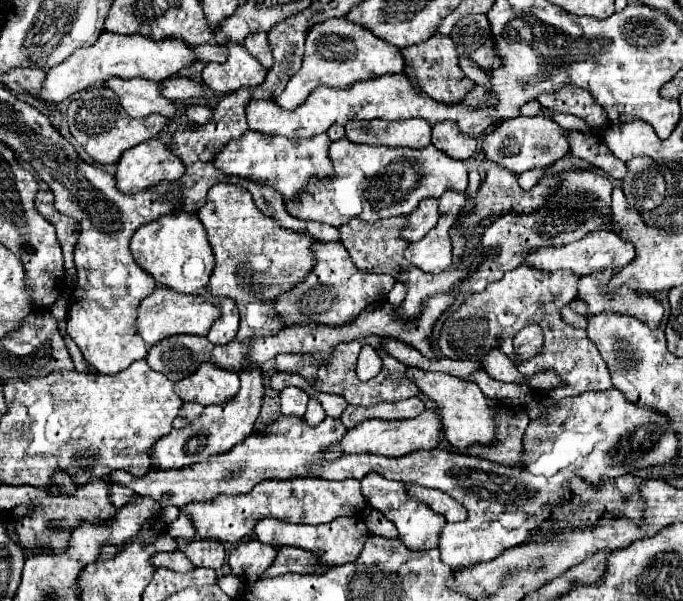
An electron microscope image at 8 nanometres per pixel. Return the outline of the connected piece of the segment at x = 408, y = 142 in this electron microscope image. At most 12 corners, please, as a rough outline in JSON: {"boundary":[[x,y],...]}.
{"boundary":[[348,121],[346,139],[426,147],[426,121]]}

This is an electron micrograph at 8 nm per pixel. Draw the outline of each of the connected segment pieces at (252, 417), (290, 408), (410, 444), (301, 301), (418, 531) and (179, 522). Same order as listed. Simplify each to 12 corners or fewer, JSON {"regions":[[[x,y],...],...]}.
{"regions":[[[246,367],[234,399],[206,405],[154,445],[178,469],[242,443],[258,419],[264,377]],[[298,387],[280,391],[282,415],[306,413],[308,395]],[[438,409],[414,419],[368,419],[326,449],[402,457],[440,443]],[[314,243],[316,267],[278,299],[286,325],[346,325],[392,291],[346,247]],[[362,479],[370,507],[396,525],[412,551],[438,547],[442,515],[412,499],[404,483]],[[180,513],[180,517],[170,523],[170,537],[192,539],[194,527],[190,519]]]}

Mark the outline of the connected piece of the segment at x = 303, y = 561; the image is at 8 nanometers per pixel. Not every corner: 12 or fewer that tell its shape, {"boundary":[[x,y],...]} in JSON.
{"boundary":[[280,547],[260,577],[306,575],[316,567],[314,553]]}

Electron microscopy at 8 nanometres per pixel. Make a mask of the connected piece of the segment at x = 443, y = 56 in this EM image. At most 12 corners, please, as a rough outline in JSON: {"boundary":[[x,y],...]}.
{"boundary":[[448,35],[402,49],[408,73],[436,101],[458,103],[462,77]]}

